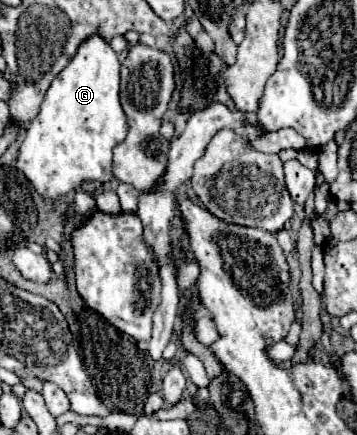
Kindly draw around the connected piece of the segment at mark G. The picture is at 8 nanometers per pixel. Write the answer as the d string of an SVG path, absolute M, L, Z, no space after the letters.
M102 37L86 39L46 91L40 113L26 125L18 169L46 201L78 191L84 181L110 183L112 151L126 139L128 123L120 105L120 61Z

